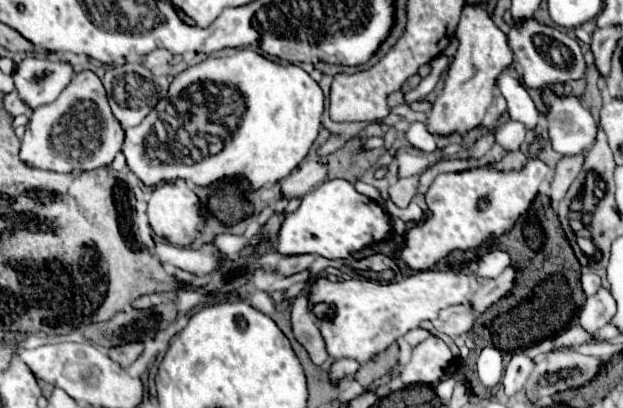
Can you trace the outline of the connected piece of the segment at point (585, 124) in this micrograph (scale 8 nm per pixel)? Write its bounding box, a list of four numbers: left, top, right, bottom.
[543,91,597,155]

